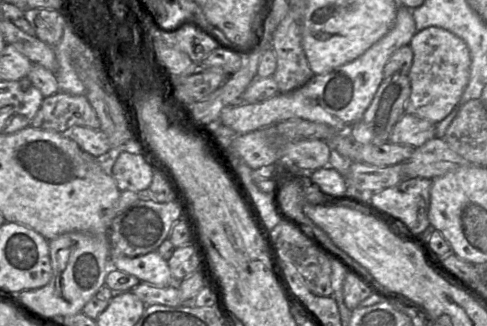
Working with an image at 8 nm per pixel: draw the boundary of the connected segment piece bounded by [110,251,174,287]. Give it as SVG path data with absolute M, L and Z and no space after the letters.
M157 251L137 257L110 258L110 268L135 276L140 282L146 282L155 287L164 287L172 282L172 275L166 260Z

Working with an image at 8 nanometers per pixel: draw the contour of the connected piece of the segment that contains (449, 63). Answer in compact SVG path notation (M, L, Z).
M436 26L416 32L409 46L413 51L413 62L408 72L411 92L405 112L438 123L457 105L468 84L471 66L469 48L460 37Z

